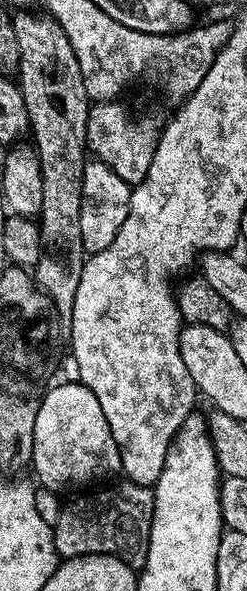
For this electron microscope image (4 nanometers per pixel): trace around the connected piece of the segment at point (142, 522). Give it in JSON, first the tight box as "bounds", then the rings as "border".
{"bounds":[53,481,155,568],"border":[[[130,481],[122,482],[96,495],[75,499],[60,510],[53,524],[55,551],[59,556],[72,559],[82,555],[115,555],[131,567],[142,568],[149,549],[155,493],[151,487],[142,487]]]}

